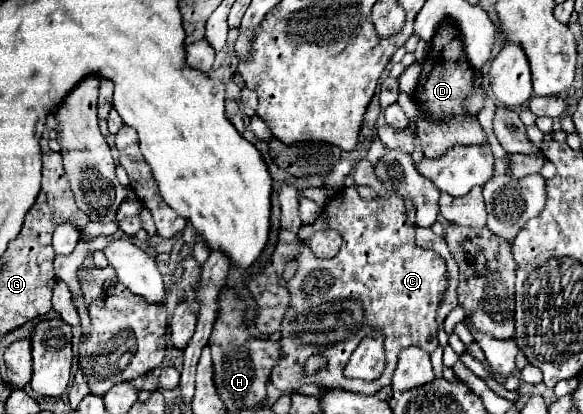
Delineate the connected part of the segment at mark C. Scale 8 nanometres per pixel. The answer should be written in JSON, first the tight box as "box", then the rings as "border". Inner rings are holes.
{"box":[270,160,446,396],"border":[[[358,160],[350,174],[354,178],[354,186],[344,188],[342,192],[338,192],[336,198],[316,218],[316,222],[308,224],[308,226],[302,226],[300,232],[298,232],[298,236],[306,242],[314,232],[320,232],[322,228],[334,228],[340,234],[344,234],[344,244],[342,244],[342,250],[334,258],[328,258],[328,260],[314,256],[314,252],[306,244],[300,250],[300,254],[296,256],[300,266],[298,266],[294,278],[286,284],[286,288],[290,290],[292,300],[290,300],[290,308],[284,316],[284,322],[280,326],[280,332],[282,332],[282,340],[280,340],[282,358],[280,358],[280,364],[270,374],[270,382],[280,392],[286,392],[286,394],[298,390],[300,386],[316,384],[316,386],[328,386],[328,388],[338,386],[338,388],[344,388],[348,392],[370,396],[370,394],[378,392],[382,386],[390,384],[392,374],[396,370],[398,354],[404,348],[418,346],[426,352],[434,352],[438,348],[436,308],[438,308],[438,304],[442,300],[442,294],[446,290],[446,264],[444,264],[444,260],[436,252],[416,246],[414,226],[406,224],[404,200],[398,198],[398,196],[388,194],[382,188],[382,184],[374,176],[374,168],[368,160]],[[362,184],[370,184],[370,188],[378,194],[378,198],[368,200],[368,202],[362,200],[358,196],[358,190],[356,190]],[[374,324],[376,324],[376,330],[384,332],[386,368],[384,368],[382,376],[376,378],[376,380],[348,380],[348,378],[344,378],[342,370],[344,370],[350,354],[356,350],[360,340],[374,330]],[[312,354],[324,354],[328,358],[328,368],[318,372],[318,374],[304,376],[302,366],[304,366],[306,358],[312,356]]]}

